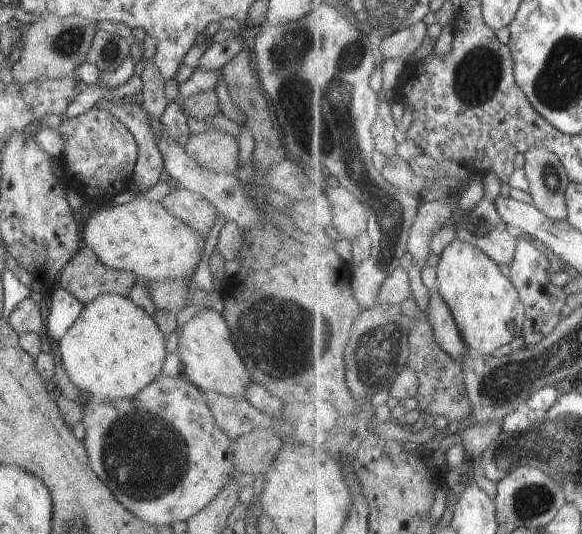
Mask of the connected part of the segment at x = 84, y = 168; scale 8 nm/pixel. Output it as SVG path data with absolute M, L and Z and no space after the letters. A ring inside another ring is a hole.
M96 106L71 120L67 120L62 114L60 120L56 130L64 140L64 148L57 161L62 162L66 174L72 176L72 185L67 186L80 194L92 207L129 191L138 148L127 127L111 113Z

